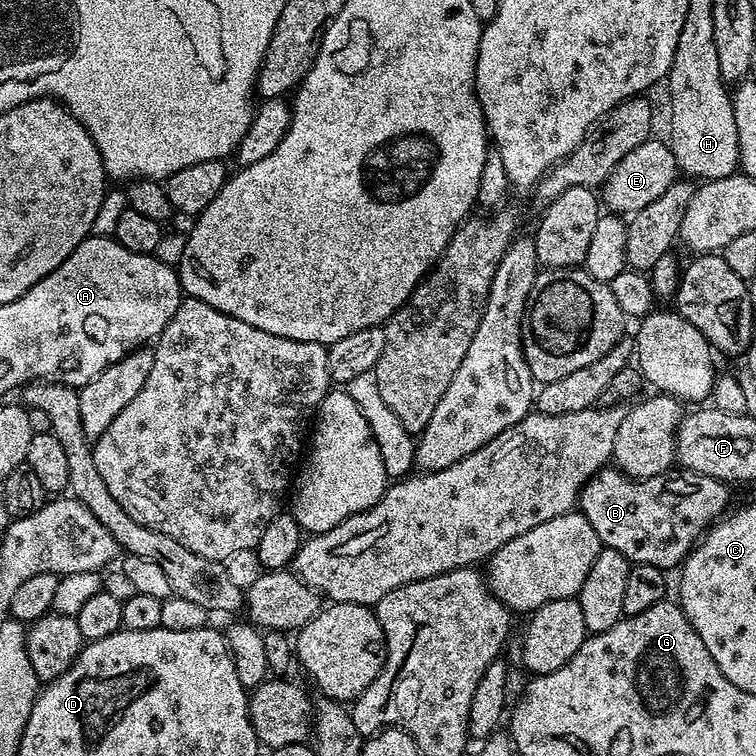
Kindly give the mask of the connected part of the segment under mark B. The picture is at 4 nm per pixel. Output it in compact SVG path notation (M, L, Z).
M605 466L594 473L580 491L578 510L594 526L601 545L610 550L618 550L628 559L629 565L645 564L665 570L683 565L689 552L696 547L703 533L707 532L721 516L729 511L729 485L706 474L698 474L689 468L677 467L658 474L654 478L635 481L615 466Z

